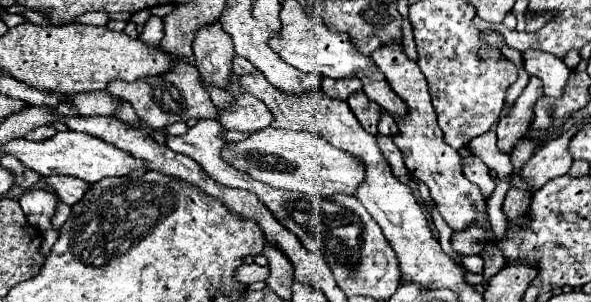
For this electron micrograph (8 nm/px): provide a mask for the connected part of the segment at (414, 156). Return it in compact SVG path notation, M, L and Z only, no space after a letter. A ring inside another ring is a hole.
M388 44L388 46L380 48L380 50L376 50L372 54L372 60L384 72L384 76L386 76L388 84L392 86L392 90L408 106L408 116L396 118L398 136L394 136L394 144L400 148L400 152L404 156L408 172L414 174L418 180L422 180L428 186L430 196L436 202L442 218L446 220L446 224L454 232L460 232L460 230L468 228L474 222L480 222L482 228L486 230L486 238L490 242L494 232L492 232L490 218L488 218L486 198L480 192L480 188L476 188L476 184L466 180L466 176L462 172L462 156L460 156L460 152L456 148L444 144L444 136L442 136L440 126L436 122L436 112L432 108L430 94L428 94L428 84L426 84L426 78L424 78L422 70L418 68L418 64L414 64L414 62L410 62L406 58L406 54L402 52L400 44Z

